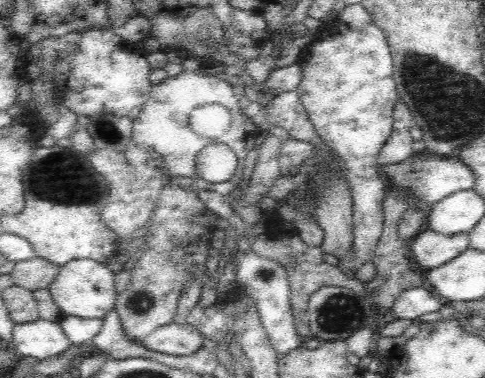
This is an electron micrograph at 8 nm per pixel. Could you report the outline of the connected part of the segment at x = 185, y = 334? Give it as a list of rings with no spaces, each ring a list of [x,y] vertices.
[[[172,321],[170,324],[156,328],[148,336],[144,336],[141,342],[145,348],[156,352],[188,356],[202,346],[202,341],[203,336],[197,328],[186,322],[178,324]]]

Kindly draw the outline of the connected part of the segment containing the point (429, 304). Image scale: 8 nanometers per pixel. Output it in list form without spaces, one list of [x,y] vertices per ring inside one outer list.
[[[425,286],[409,288],[402,291],[390,309],[398,318],[414,320],[428,312],[438,312],[442,306],[441,300],[433,295]]]

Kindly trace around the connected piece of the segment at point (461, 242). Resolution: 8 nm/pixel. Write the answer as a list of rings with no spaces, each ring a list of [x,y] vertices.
[[[424,228],[408,244],[416,268],[430,271],[450,262],[468,248],[468,233],[443,235]]]

